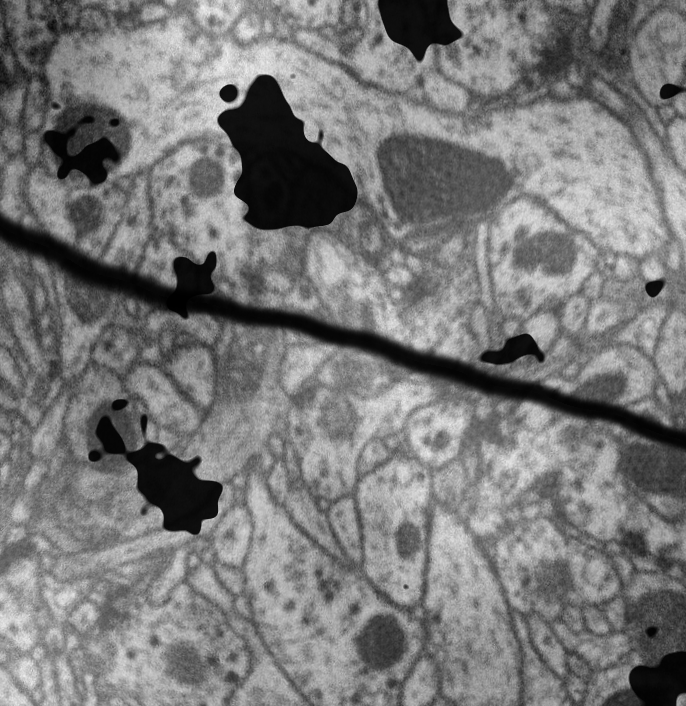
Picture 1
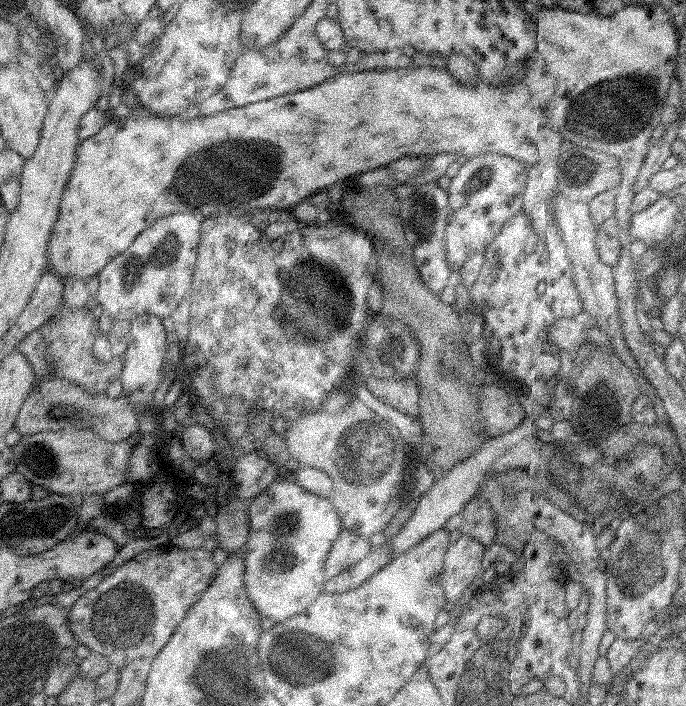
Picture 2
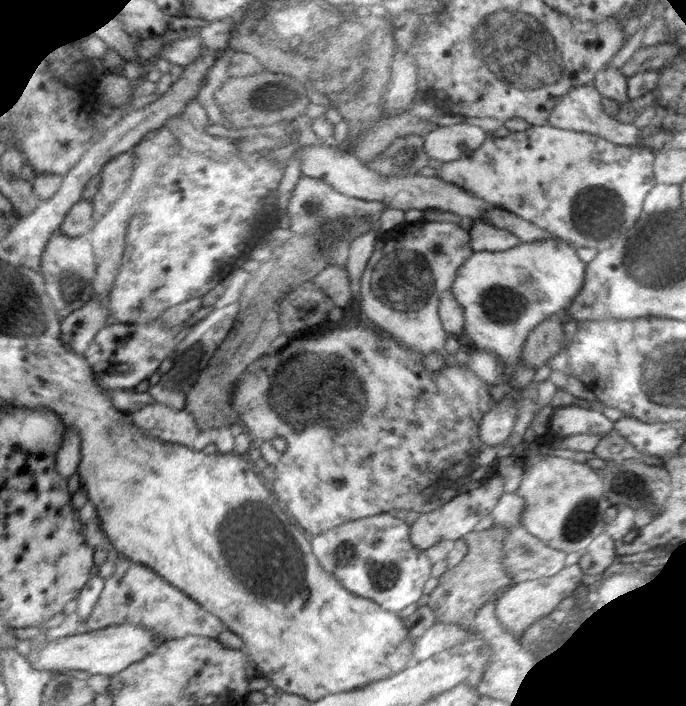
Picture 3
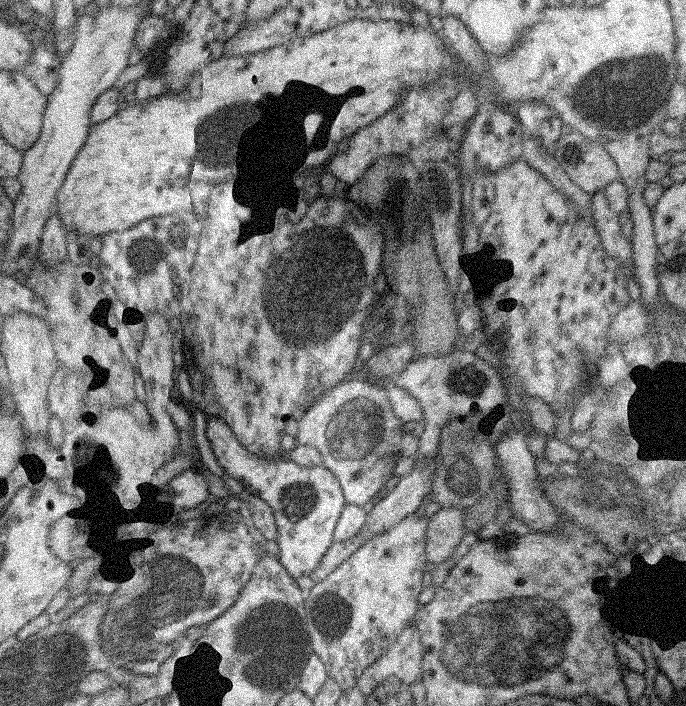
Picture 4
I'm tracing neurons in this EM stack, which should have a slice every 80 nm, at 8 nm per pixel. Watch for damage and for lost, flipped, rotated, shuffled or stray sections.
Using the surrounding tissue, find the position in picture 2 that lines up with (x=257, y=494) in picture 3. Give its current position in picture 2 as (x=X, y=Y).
(x=262, y=197)

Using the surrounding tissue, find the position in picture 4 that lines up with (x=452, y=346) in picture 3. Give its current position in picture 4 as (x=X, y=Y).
(x=285, y=445)

